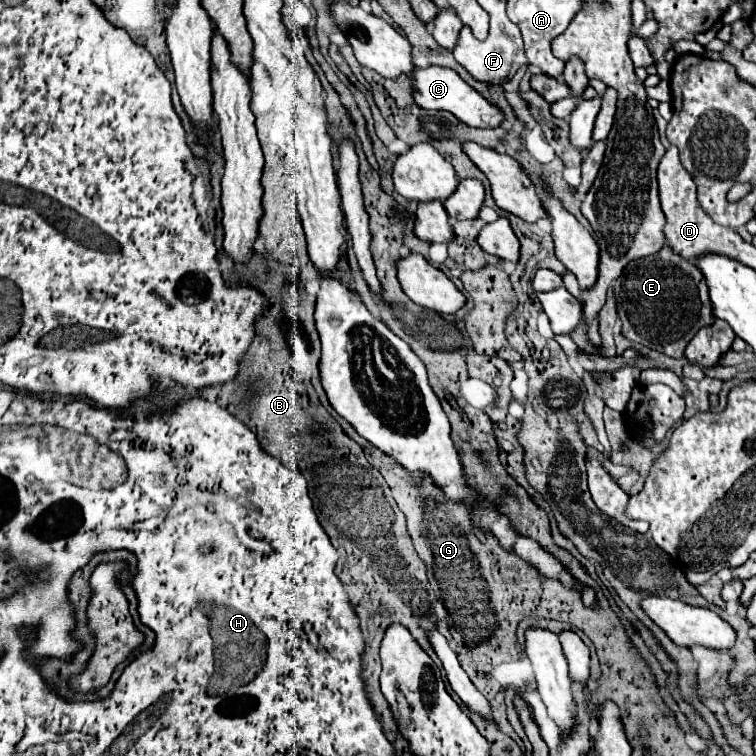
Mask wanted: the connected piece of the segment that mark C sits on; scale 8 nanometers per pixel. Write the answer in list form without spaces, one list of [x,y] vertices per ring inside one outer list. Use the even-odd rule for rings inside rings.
[[[425,67],[425,69],[413,69],[411,73],[411,89],[415,103],[421,109],[427,111],[449,111],[459,121],[463,121],[469,127],[499,127],[503,123],[503,113],[491,105],[487,99],[483,99],[475,89],[471,89],[455,71],[445,67]]]

